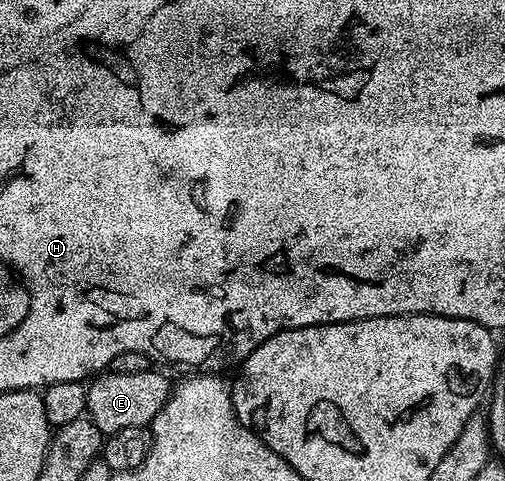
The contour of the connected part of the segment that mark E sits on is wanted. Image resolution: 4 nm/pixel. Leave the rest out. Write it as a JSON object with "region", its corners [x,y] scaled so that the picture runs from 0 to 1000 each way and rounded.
{"region":[[[311,765],[250,778],[202,773],[174,796],[168,848],[174,867],[200,892],[202,904],[214,906],[244,890],[293,888],[335,830],[337,817],[339,794],[333,794]]]}

